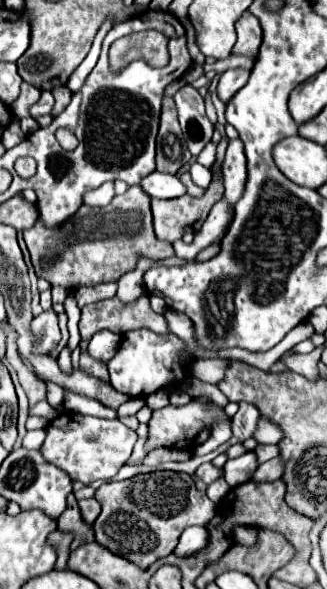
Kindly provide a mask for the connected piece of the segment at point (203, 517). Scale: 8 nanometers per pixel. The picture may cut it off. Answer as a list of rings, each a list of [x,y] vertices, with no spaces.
[[[174,471],[136,475],[126,481],[106,481],[96,489],[96,499],[102,505],[102,513],[94,521],[96,541],[142,569],[170,555],[186,527],[208,525],[216,509],[206,493],[196,489],[190,475]]]

